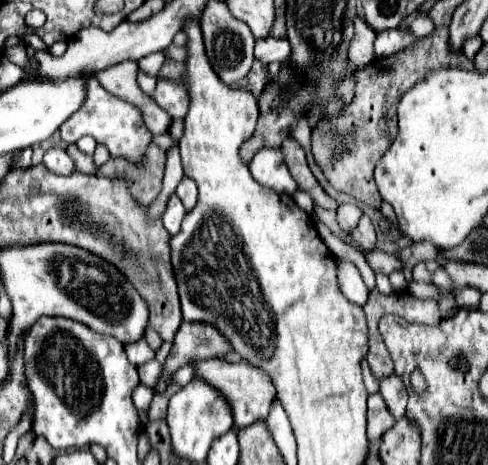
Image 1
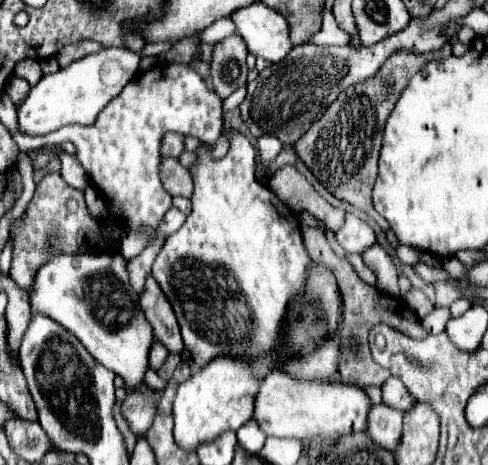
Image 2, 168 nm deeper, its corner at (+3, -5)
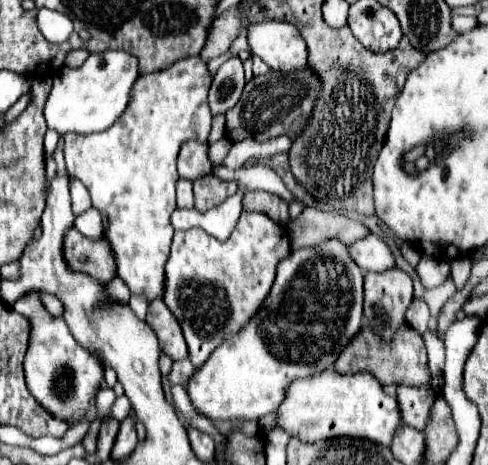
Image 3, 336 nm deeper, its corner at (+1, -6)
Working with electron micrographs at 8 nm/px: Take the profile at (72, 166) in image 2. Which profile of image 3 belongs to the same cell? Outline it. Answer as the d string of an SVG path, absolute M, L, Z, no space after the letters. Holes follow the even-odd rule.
M71 179L71 199L73 199L73 215L83 215L87 209L91 209L91 197L89 191L83 187L79 179Z

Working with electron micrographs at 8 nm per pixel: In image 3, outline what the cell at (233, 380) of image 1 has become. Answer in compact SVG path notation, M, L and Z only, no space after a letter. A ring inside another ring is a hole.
M327 369L289 385L287 397L277 409L277 423L303 443L347 435L389 447L395 431L403 427L403 417L397 399L389 397L371 373L341 375L335 369Z

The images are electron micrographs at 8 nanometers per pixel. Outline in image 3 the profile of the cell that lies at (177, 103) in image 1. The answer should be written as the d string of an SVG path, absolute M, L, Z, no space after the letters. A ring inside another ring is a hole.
M199 55L187 57L187 59L181 59L181 61L173 63L169 69L163 69L163 71L157 71L157 73L149 73L149 75L141 75L139 81L135 83L133 99L131 99L127 111L107 131L91 133L91 135L75 135L75 133L67 133L65 135L67 171L69 171L71 177L79 179L87 187L87 191L91 193L91 199L93 199L93 207L103 217L103 237L111 245L111 251L113 251L113 257L115 257L115 263L117 263L117 277L121 277L127 283L127 287L129 287L129 291L133 295L147 297L147 303L151 303L153 299L163 299L163 291L165 291L165 263L169 259L169 249L171 249L171 241L173 241L173 227L171 227L169 215L177 209L177 205L175 205L175 185L177 185L179 173L175 169L175 161L177 161L177 153L179 153L179 149L181 149L181 145L185 141L191 141L191 139L193 141L201 141L201 143L207 141L207 135L211 131L211 111L209 111L209 105L207 105L209 87L211 87L211 73L209 73L207 65L203 63L203 59Z

